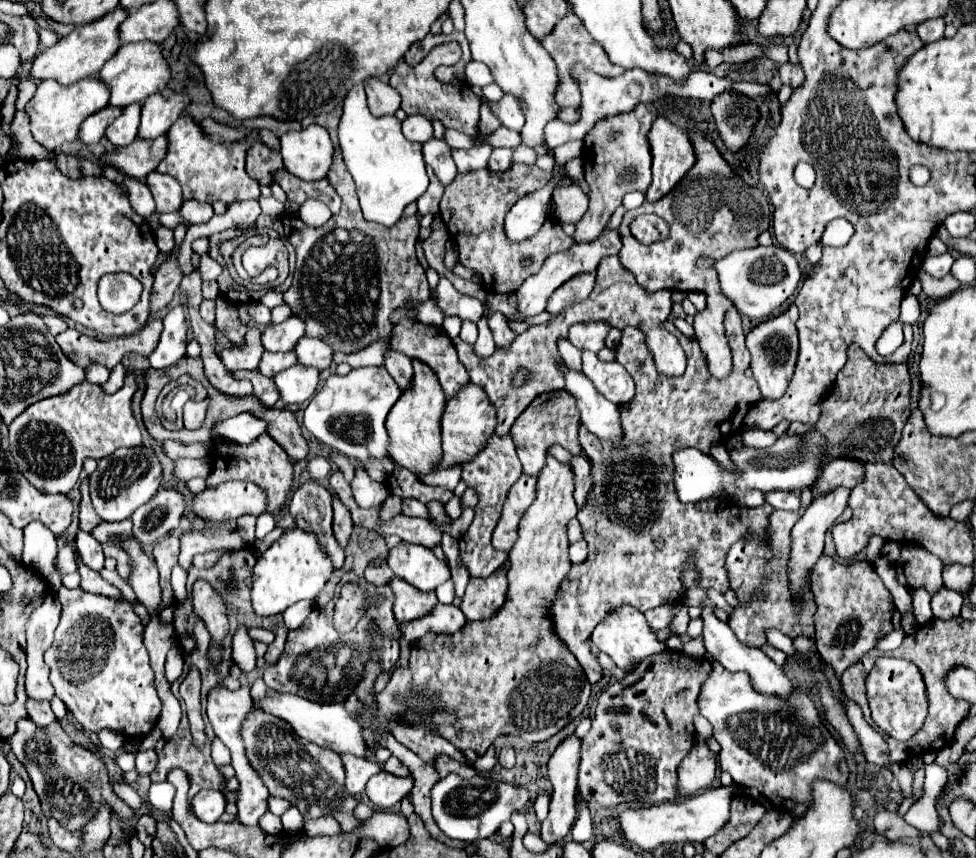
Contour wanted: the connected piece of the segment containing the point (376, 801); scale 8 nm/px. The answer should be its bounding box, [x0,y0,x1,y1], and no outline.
[366,770,414,810]

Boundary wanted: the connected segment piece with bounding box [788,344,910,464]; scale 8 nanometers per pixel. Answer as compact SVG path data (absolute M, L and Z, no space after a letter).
M858 344L848 346L848 362L838 372L834 386L828 390L826 398L820 404L822 412L816 424L800 424L792 422L788 428L788 434L804 434L810 430L818 430L828 440L828 448L824 452L824 464L828 464L834 458L850 458L862 464L874 464L884 462L890 464L894 458L894 448L900 440L902 428L908 422L910 416L910 374L906 364L874 364L866 352Z

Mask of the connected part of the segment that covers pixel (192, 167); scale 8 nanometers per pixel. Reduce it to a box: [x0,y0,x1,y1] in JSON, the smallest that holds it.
[156,114,260,202]

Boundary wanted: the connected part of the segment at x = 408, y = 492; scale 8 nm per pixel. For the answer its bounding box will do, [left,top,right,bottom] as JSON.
[388,464,454,504]

